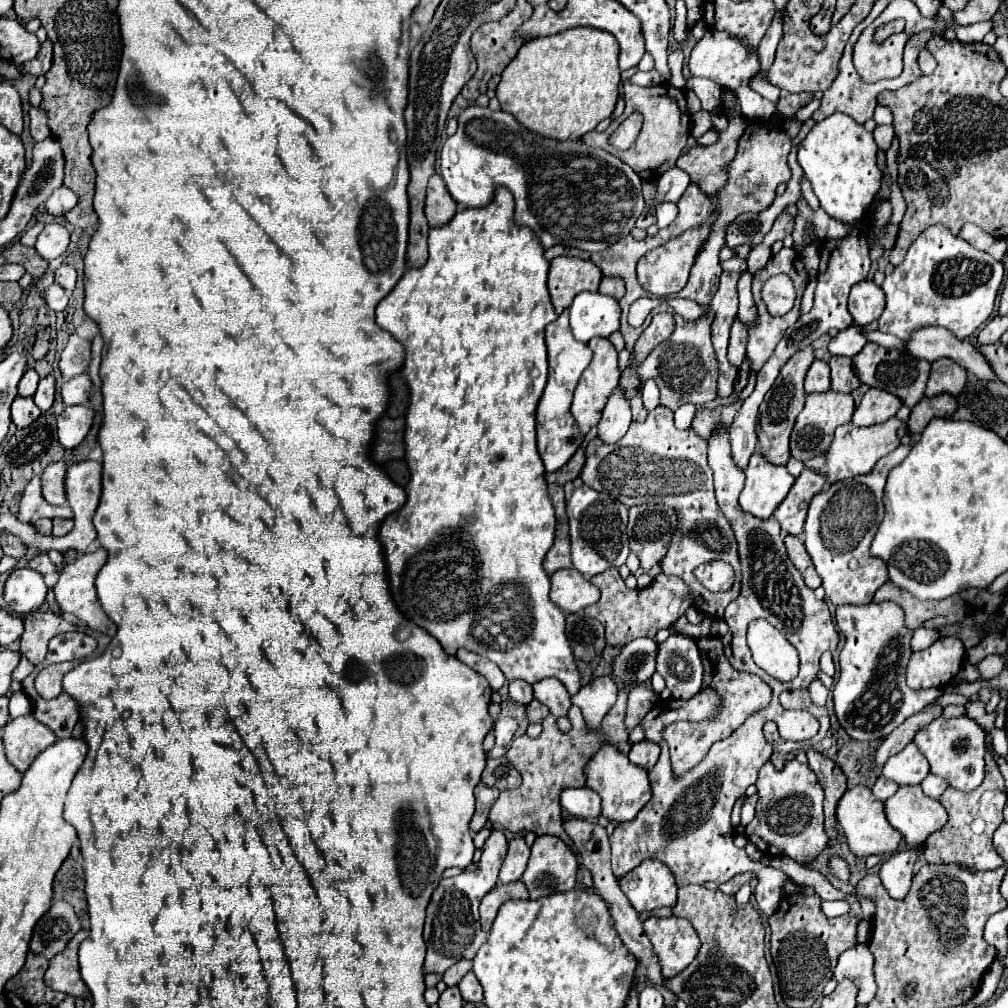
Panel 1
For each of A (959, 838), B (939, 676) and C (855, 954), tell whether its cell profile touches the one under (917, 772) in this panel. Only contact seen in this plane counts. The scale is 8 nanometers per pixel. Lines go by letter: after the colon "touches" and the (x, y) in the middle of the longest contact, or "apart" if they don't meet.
A: apart
B: apart
C: apart

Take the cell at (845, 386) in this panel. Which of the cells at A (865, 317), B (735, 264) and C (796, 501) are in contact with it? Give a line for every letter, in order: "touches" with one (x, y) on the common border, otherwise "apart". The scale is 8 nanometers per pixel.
A: apart
B: apart
C: apart

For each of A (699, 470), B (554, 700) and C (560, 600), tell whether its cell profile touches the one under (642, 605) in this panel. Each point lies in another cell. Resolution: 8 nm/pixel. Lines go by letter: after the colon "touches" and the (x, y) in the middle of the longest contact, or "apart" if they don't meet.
A: touches (684, 582)
B: apart
C: touches (598, 590)

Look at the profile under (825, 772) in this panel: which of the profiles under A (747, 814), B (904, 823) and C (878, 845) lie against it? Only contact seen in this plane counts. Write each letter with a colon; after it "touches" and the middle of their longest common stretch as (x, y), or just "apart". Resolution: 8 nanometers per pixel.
A: apart
B: apart
C: touches (835, 814)

